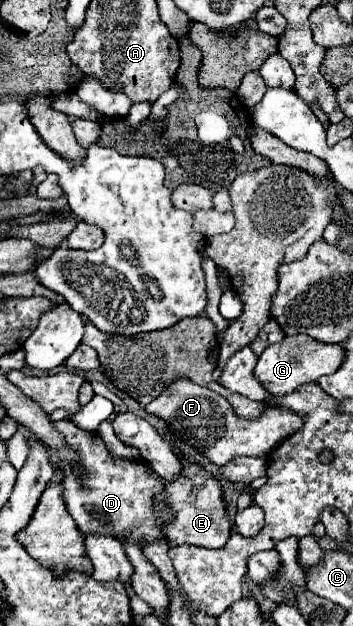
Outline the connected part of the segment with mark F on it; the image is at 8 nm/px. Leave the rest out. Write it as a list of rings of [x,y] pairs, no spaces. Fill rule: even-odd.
[[[189,379],[175,381],[157,399],[145,405],[145,411],[163,419],[181,441],[189,443],[193,449],[203,453],[213,465],[225,465],[237,455],[267,457],[277,447],[277,443],[287,439],[293,431],[301,429],[303,425],[301,415],[281,407],[267,407],[257,419],[257,423],[241,419],[233,413],[233,407],[225,397],[211,389],[199,387]]]

